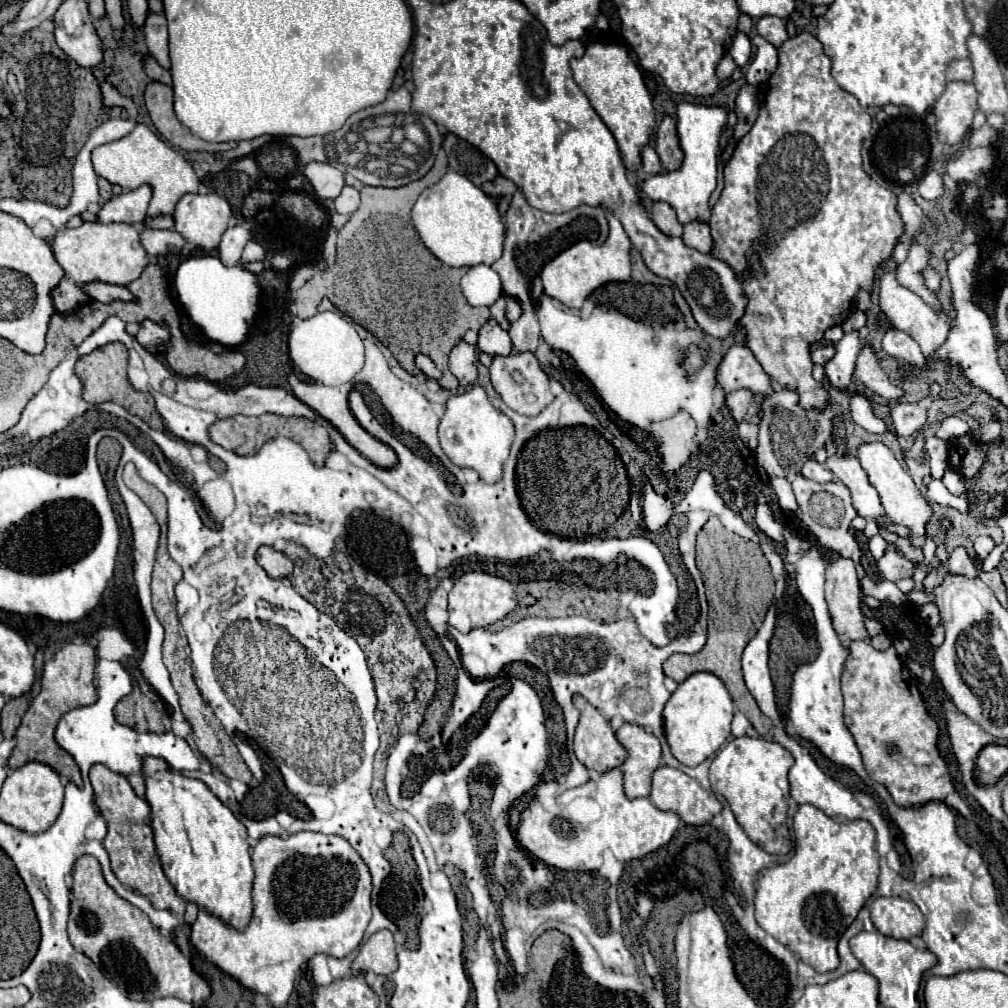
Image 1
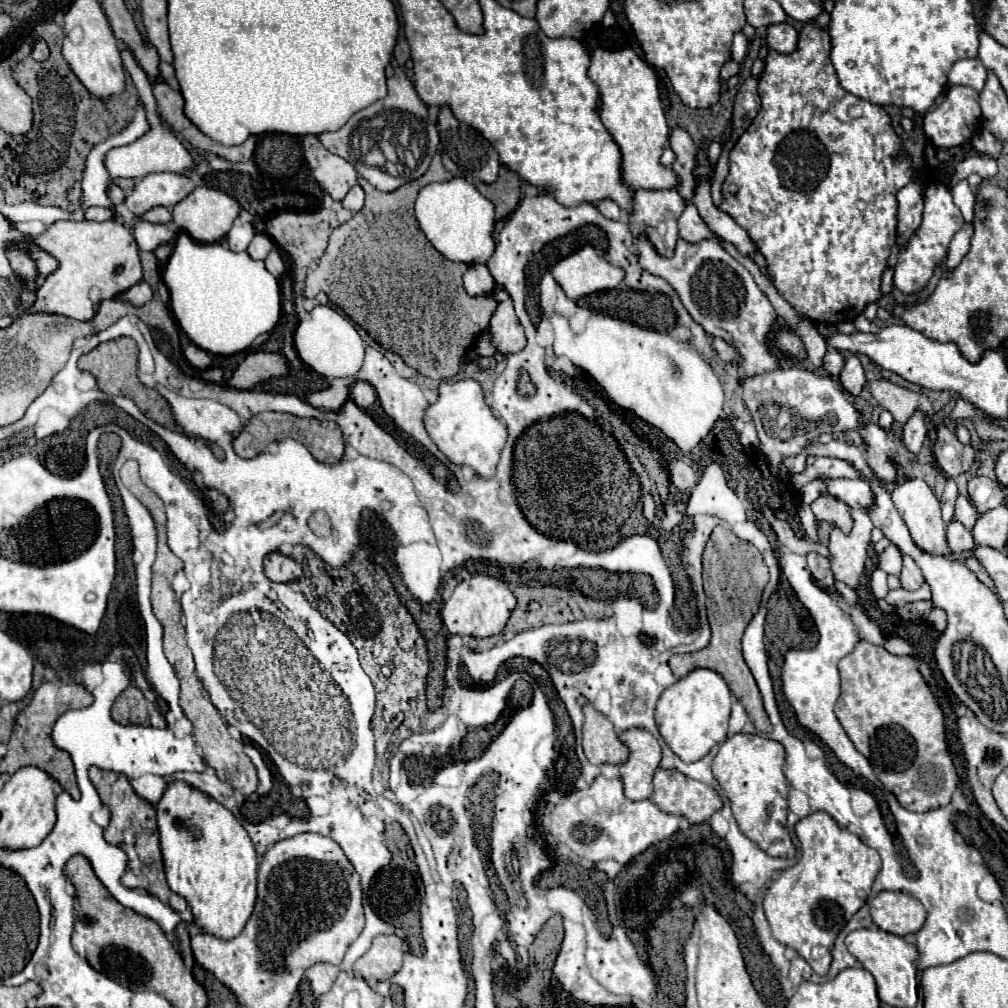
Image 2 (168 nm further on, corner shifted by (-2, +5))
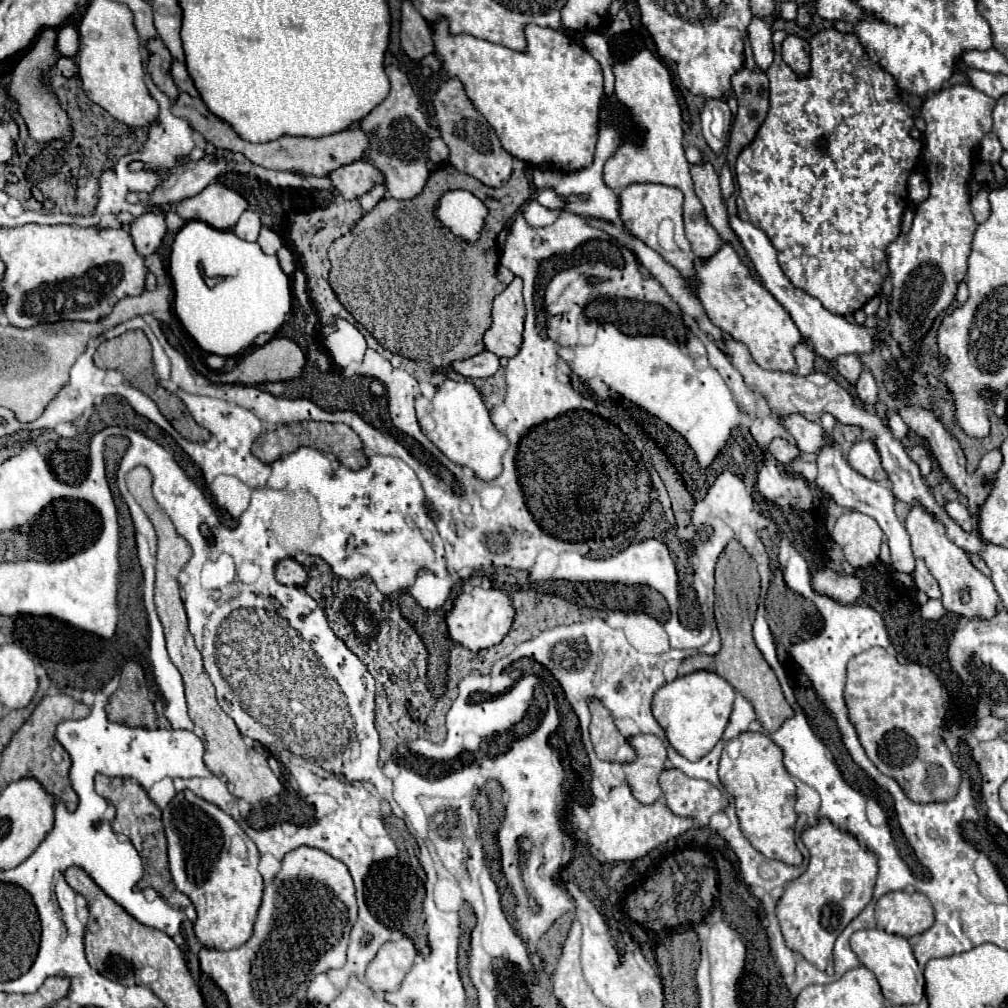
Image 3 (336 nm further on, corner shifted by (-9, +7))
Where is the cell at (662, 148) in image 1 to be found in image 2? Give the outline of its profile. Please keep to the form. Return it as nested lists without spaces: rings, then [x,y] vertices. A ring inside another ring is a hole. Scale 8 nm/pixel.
[[[678,127],[670,135],[670,147],[676,153],[676,161],[674,161],[672,169],[682,179],[676,189],[678,189],[678,193],[686,201],[690,201],[694,197],[694,187],[698,185],[698,181],[694,179],[694,167],[696,167],[696,159],[698,159],[698,147],[692,141],[692,137],[684,129],[678,129]]]

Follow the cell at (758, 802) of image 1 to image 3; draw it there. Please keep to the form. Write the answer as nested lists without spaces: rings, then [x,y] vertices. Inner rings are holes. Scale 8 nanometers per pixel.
[[[741,733],[723,747],[719,763],[719,779],[727,793],[735,797],[741,831],[749,843],[767,859],[777,859],[789,865],[801,865],[803,857],[795,845],[793,825],[795,813],[795,781],[783,765],[783,749],[763,733]]]

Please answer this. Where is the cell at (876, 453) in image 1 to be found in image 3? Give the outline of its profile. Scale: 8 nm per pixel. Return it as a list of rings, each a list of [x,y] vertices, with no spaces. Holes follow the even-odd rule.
[[[917,503],[909,509],[909,515],[905,519],[905,529],[911,537],[913,555],[923,559],[927,569],[931,571],[931,575],[937,579],[941,593],[943,593],[941,601],[947,611],[963,615],[963,617],[993,617],[997,613],[997,605],[1001,599],[997,597],[997,591],[995,591],[991,579],[985,577],[981,571],[977,571],[971,565],[969,555],[947,537],[945,525],[939,523],[935,519],[935,515],[929,515],[927,509]],[[961,591],[967,591],[971,595],[969,603],[961,603],[961,597],[959,597]]]

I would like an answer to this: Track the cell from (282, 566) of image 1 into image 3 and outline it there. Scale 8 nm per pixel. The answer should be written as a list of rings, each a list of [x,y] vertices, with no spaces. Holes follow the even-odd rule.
[[[281,559],[275,565],[275,577],[283,585],[301,585],[301,587],[309,579],[309,575],[303,569],[303,565],[299,561],[295,561],[295,559]]]

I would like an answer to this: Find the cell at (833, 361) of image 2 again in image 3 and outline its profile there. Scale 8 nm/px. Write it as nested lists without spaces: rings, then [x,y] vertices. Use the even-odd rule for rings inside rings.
[[[841,355],[835,359],[835,367],[841,377],[845,377],[849,383],[855,383],[863,369],[863,363],[859,361],[857,355]]]

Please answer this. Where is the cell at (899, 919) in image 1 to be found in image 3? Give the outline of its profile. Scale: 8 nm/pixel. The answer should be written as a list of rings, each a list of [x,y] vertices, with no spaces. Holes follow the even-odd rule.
[[[891,891],[877,901],[875,919],[887,933],[913,937],[933,925],[933,907],[923,893]]]

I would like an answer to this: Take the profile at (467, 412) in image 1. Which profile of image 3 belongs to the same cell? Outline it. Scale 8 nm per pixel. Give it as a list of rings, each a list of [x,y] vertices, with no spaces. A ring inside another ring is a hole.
[[[445,379],[437,389],[435,397],[419,397],[415,401],[417,421],[423,433],[457,465],[465,465],[475,471],[475,475],[483,481],[491,481],[501,473],[501,457],[509,447],[509,439],[501,433],[485,407],[483,395],[469,381],[453,381]]]

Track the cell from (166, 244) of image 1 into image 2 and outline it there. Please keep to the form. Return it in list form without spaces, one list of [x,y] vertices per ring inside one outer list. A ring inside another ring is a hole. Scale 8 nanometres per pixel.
[[[138,221],[132,233],[140,251],[154,251],[160,243],[166,243],[176,237],[176,229],[172,225],[160,225],[148,221]]]

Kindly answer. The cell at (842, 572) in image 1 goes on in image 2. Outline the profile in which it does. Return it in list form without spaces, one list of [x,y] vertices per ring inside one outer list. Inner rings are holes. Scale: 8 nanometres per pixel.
[[[854,509],[850,515],[854,521],[852,531],[842,533],[842,529],[832,527],[828,549],[834,577],[850,587],[856,587],[860,575],[864,573],[864,563],[870,545],[870,531],[874,529],[874,525],[870,517],[860,509]]]

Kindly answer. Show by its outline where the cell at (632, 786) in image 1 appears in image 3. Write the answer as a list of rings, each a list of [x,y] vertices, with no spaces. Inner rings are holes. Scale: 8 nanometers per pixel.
[[[635,735],[629,737],[629,743],[637,751],[637,759],[623,765],[625,779],[631,787],[633,797],[649,805],[663,795],[657,779],[665,769],[667,751],[657,735]]]

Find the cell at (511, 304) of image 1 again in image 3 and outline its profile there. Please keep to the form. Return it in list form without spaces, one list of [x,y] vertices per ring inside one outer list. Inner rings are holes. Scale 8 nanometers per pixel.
[[[521,279],[513,283],[493,301],[493,323],[485,331],[485,349],[497,357],[515,357],[523,343],[525,305],[521,297]]]

